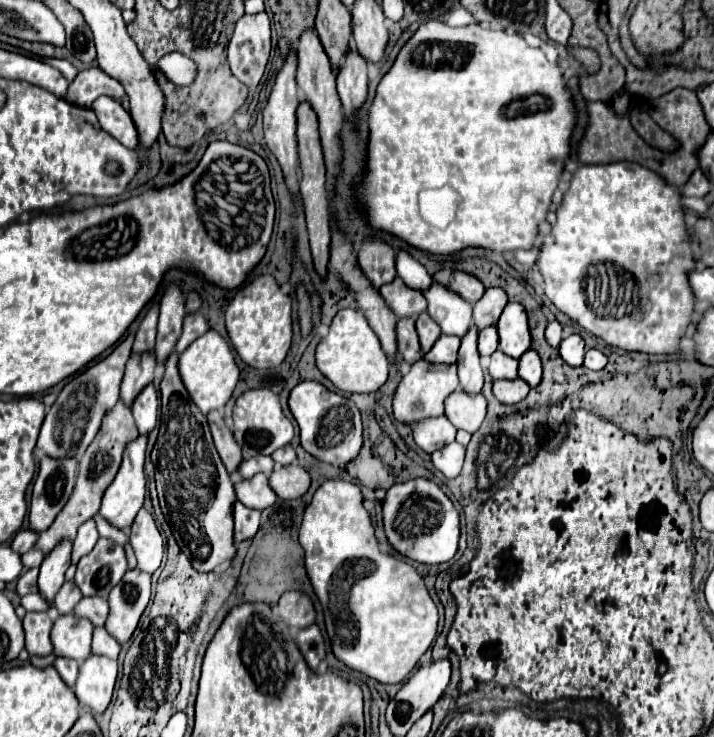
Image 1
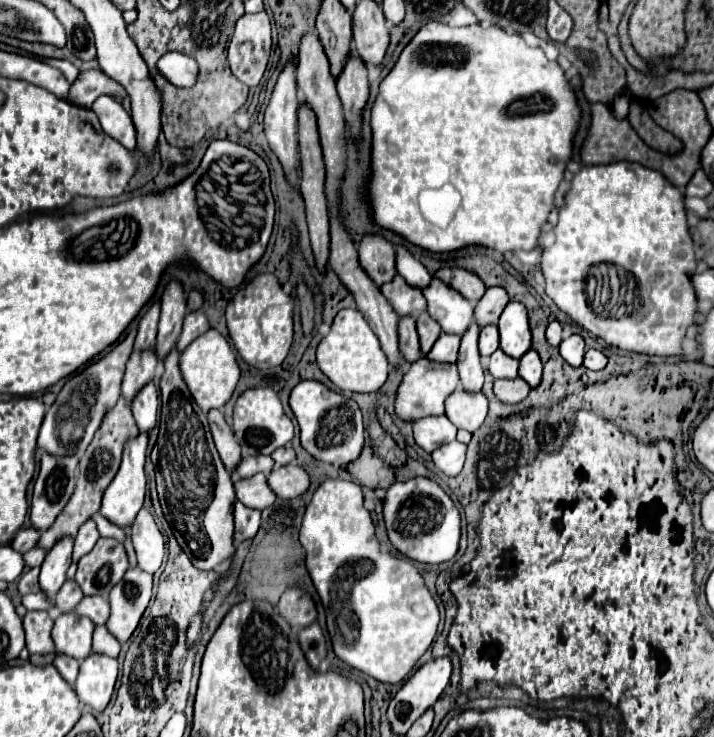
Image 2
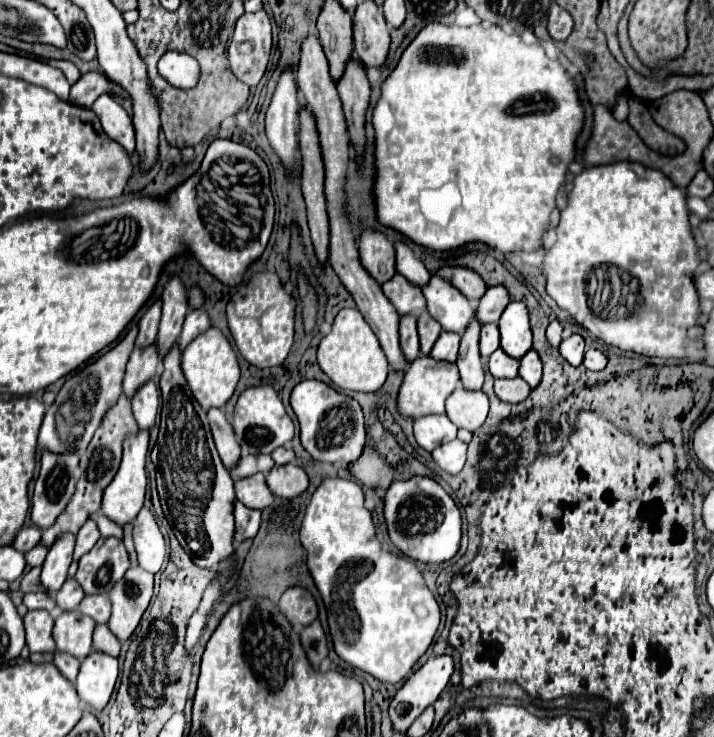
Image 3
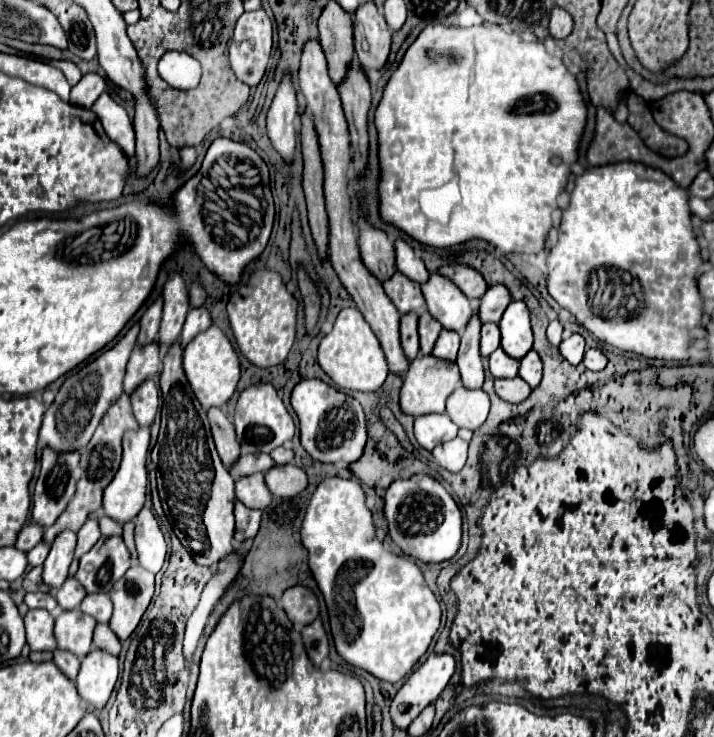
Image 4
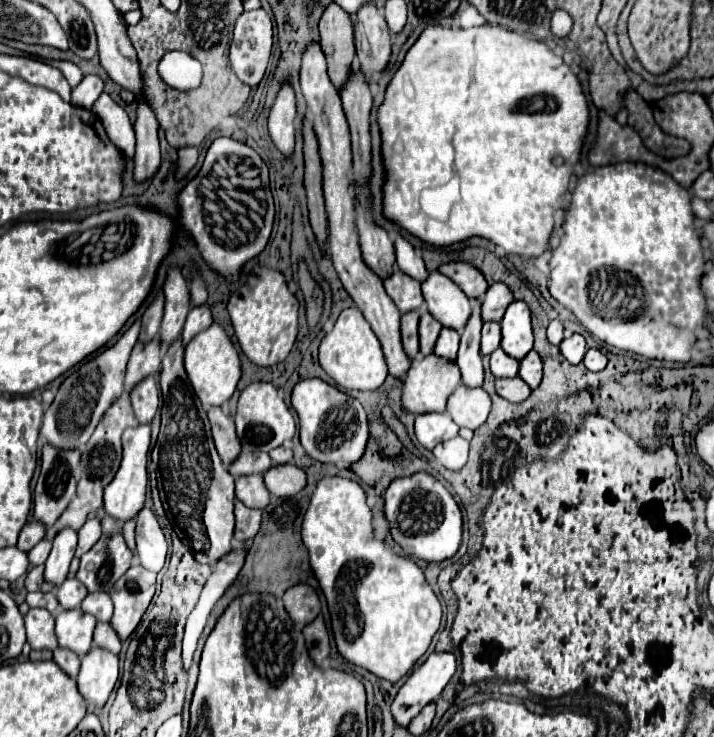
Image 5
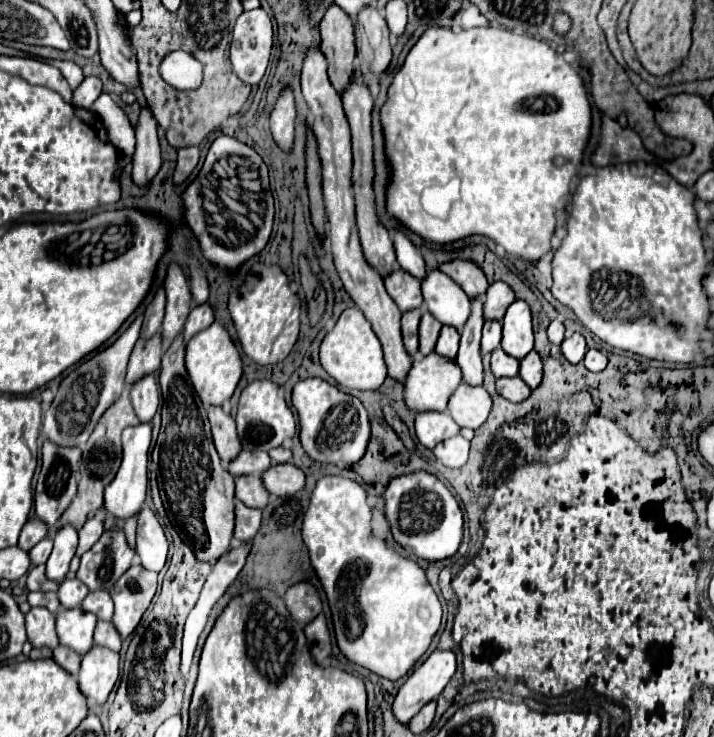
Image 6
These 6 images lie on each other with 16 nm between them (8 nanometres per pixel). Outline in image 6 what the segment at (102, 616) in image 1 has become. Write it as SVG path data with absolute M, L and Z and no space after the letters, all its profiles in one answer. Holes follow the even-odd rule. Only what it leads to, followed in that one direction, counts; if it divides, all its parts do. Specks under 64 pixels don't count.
M90 592L84 598L82 608L86 612L96 614L100 620L112 620L112 614L114 614L114 604L110 598L110 592Z

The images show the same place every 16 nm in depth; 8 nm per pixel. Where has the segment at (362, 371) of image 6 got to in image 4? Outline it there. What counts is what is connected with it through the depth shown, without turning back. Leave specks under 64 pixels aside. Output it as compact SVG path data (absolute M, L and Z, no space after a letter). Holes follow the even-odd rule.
M344 308L338 314L332 332L326 334L320 342L318 362L322 370L344 390L372 392L372 390L378 390L388 376L388 364L380 348L380 342L372 332L370 324L358 312L358 308Z

